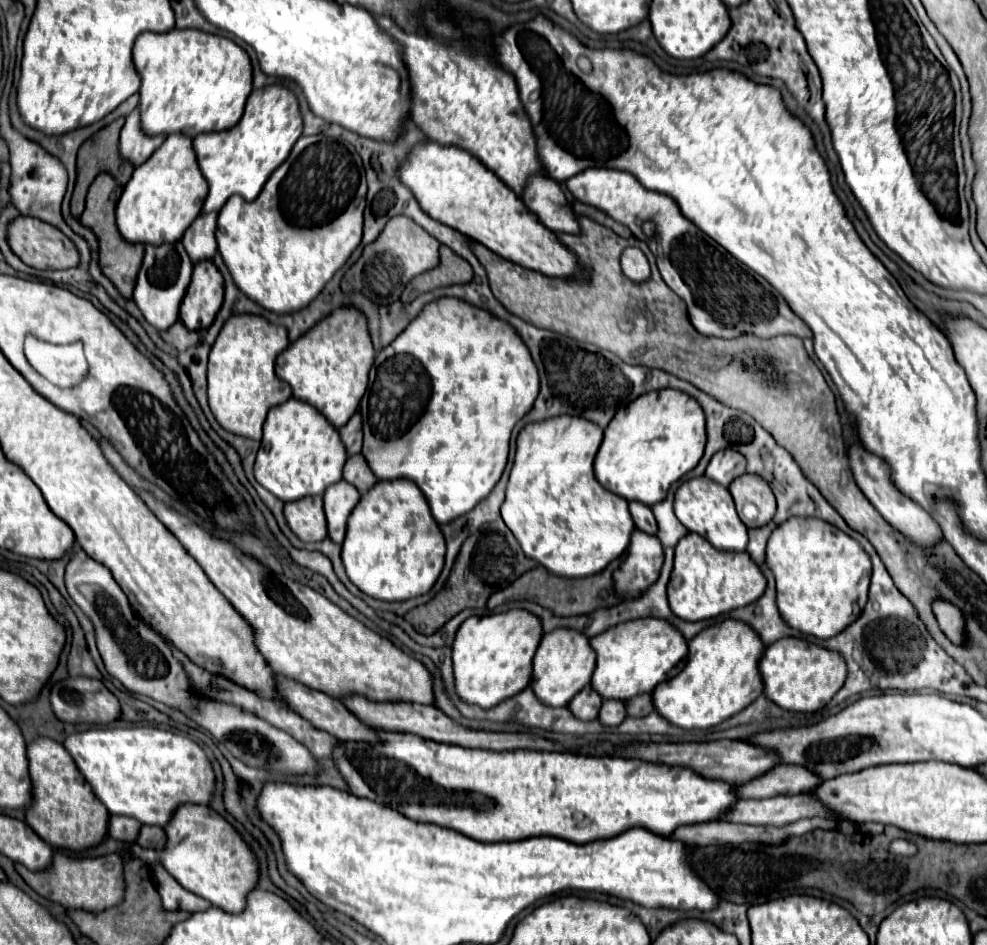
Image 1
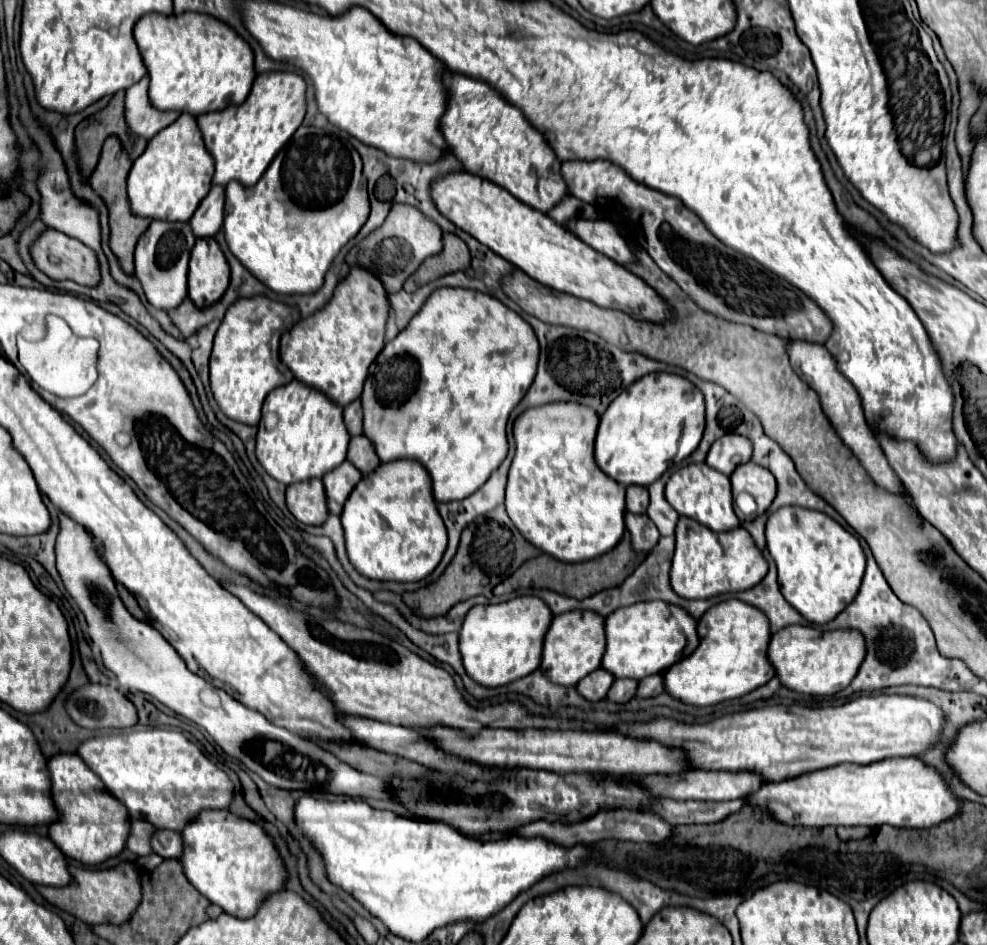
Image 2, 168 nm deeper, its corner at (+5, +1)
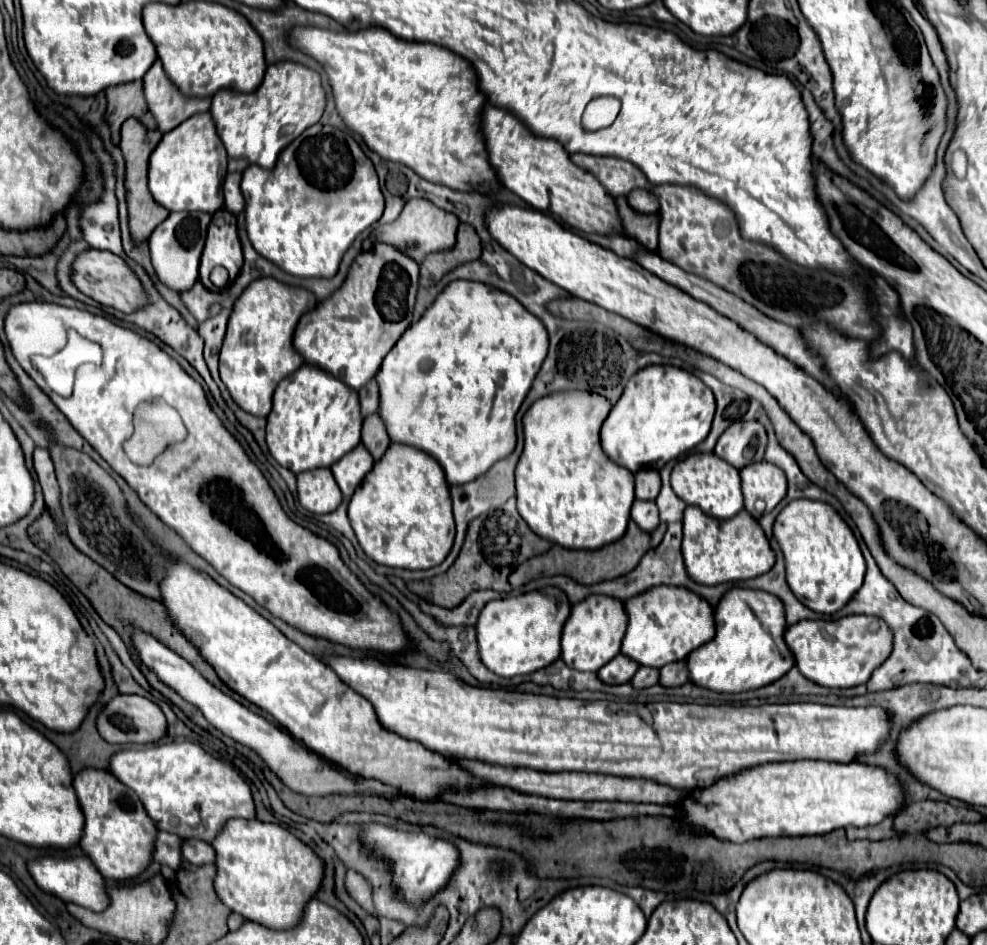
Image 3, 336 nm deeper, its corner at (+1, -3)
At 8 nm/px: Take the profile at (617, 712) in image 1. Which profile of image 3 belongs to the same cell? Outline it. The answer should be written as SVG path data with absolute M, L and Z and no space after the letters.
M639 668L629 684L633 688L649 688L657 684L657 678L659 678L659 672L655 672L655 668Z

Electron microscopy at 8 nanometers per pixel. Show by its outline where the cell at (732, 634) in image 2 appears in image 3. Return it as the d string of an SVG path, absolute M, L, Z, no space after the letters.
M731 588L715 608L715 638L703 644L703 648L697 648L695 652L691 652L691 656L687 658L689 682L701 688L709 688L713 692L739 694L747 690L757 690L761 686L767 686L779 680L795 664L795 660L791 660L791 652L787 652L783 632L785 632L785 610L779 598L761 590Z

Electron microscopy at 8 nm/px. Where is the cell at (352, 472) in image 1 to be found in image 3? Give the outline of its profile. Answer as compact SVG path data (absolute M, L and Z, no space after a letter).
M369 416L363 422L363 430L361 430L361 444L369 450L369 454L373 456L373 460L381 460L381 456L385 454L385 450L389 448L391 440L387 442L387 430L383 428L383 422L377 416Z

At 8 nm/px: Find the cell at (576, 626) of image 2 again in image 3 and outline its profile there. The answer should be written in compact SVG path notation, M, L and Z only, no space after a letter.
M589 596L571 608L571 614L563 626L561 660L571 670L597 672L619 654L619 640L623 640L625 626L627 616L623 616L623 602L611 600L609 596Z

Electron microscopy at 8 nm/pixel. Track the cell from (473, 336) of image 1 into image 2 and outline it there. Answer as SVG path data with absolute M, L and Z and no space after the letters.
M439 288L435 290L427 302L423 304L423 308L411 318L411 322L407 324L405 330L401 330L391 342L385 344L385 348L381 350L381 354L375 358L375 362L369 368L369 376L365 380L365 390L361 394L363 400L363 432L365 436L369 436L375 442L375 450L377 456L381 458L381 462L391 462L391 460L399 460L399 458L411 458L411 460L419 460L431 474L433 478L433 494L437 502L449 502L449 500L461 500L471 496L479 484L483 486L485 480L491 476L491 472L505 460L509 444L507 444L507 420L511 410L519 404L519 400L525 396L527 388L531 386L535 372L537 372L537 358L539 358L539 342L537 336L533 332L533 328L511 308L507 308L505 304L501 304L497 298L477 292L477 290L469 290L469 288Z

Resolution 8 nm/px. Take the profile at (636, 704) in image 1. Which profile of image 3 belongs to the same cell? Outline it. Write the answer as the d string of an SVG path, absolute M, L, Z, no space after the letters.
M685 660L667 664L667 666L663 666L659 670L659 684L661 686L675 688L675 686L683 686L685 682L687 682L687 666L685 666Z

